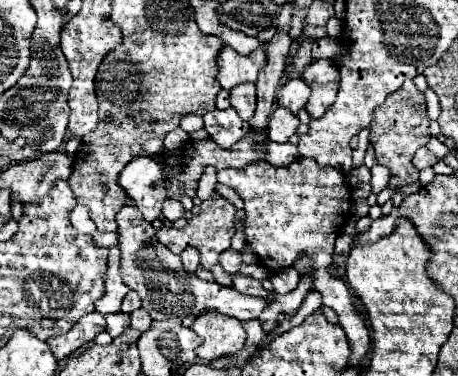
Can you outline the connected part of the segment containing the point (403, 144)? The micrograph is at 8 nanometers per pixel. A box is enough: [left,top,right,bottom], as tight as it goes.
[370,81,430,187]

